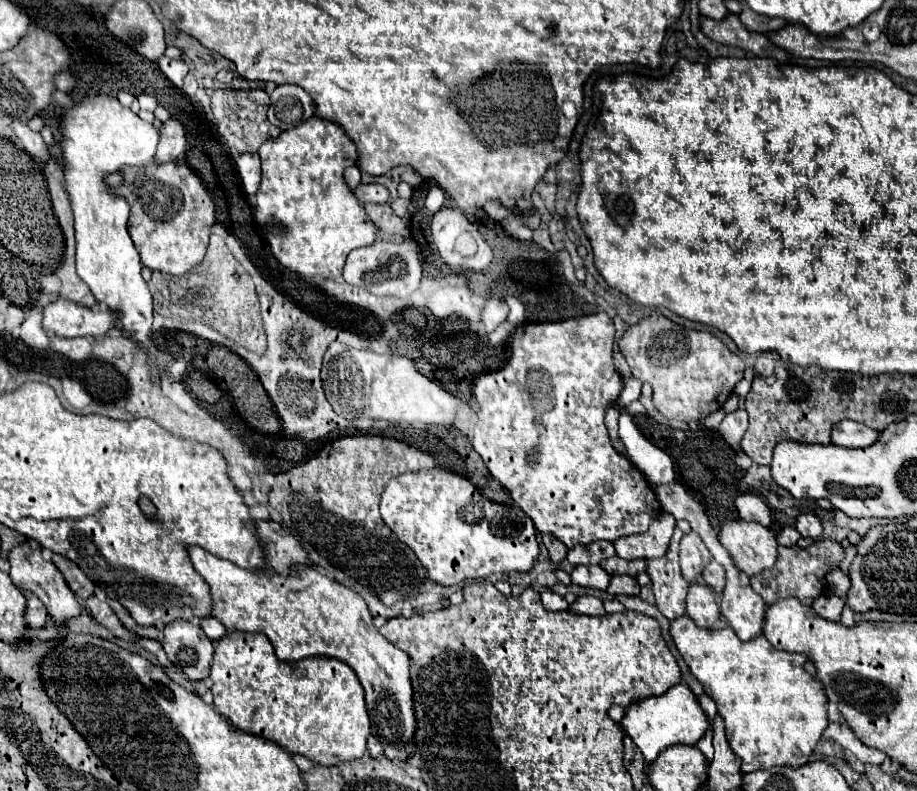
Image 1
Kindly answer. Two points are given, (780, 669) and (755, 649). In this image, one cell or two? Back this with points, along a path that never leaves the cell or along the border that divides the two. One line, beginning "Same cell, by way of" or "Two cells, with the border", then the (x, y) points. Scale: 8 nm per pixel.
Same cell, by way of (770, 659)

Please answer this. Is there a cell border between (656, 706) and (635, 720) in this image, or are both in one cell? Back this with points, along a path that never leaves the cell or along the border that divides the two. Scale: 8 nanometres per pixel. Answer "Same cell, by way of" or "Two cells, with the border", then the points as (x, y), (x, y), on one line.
Same cell, by way of (650, 717)

